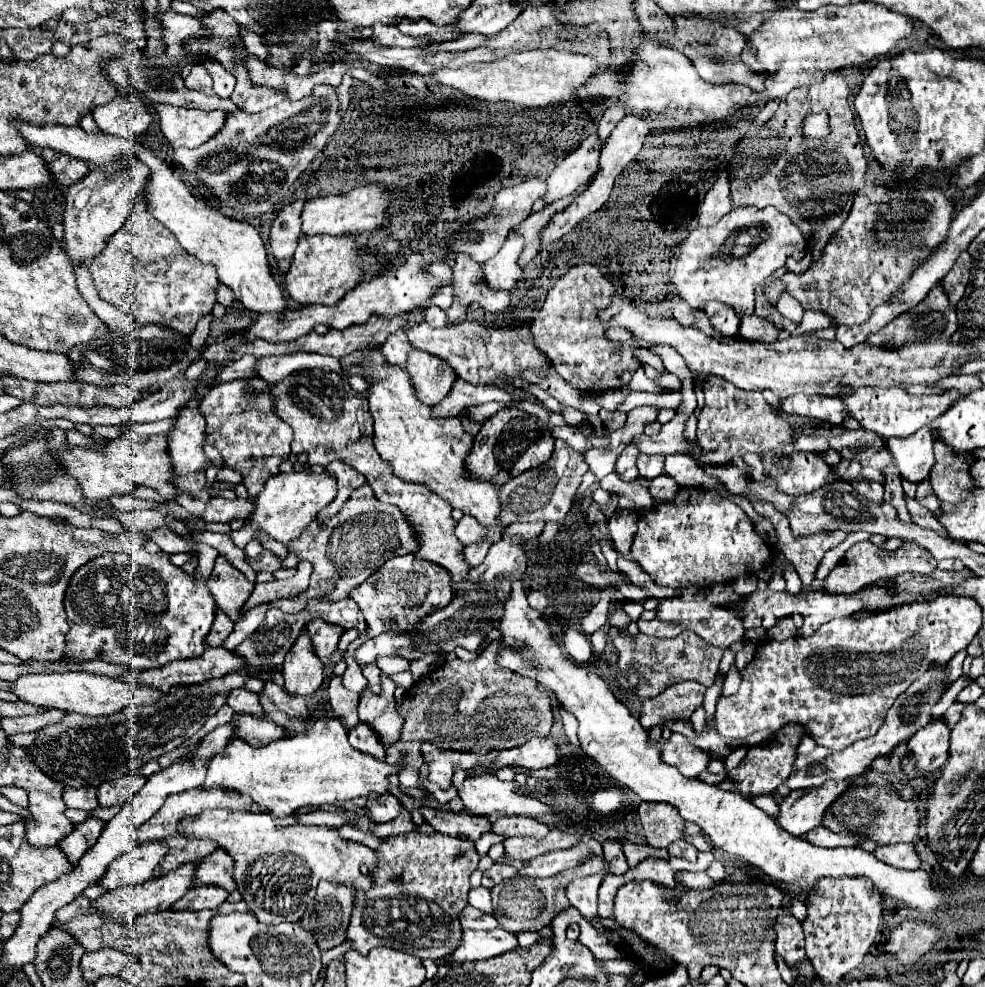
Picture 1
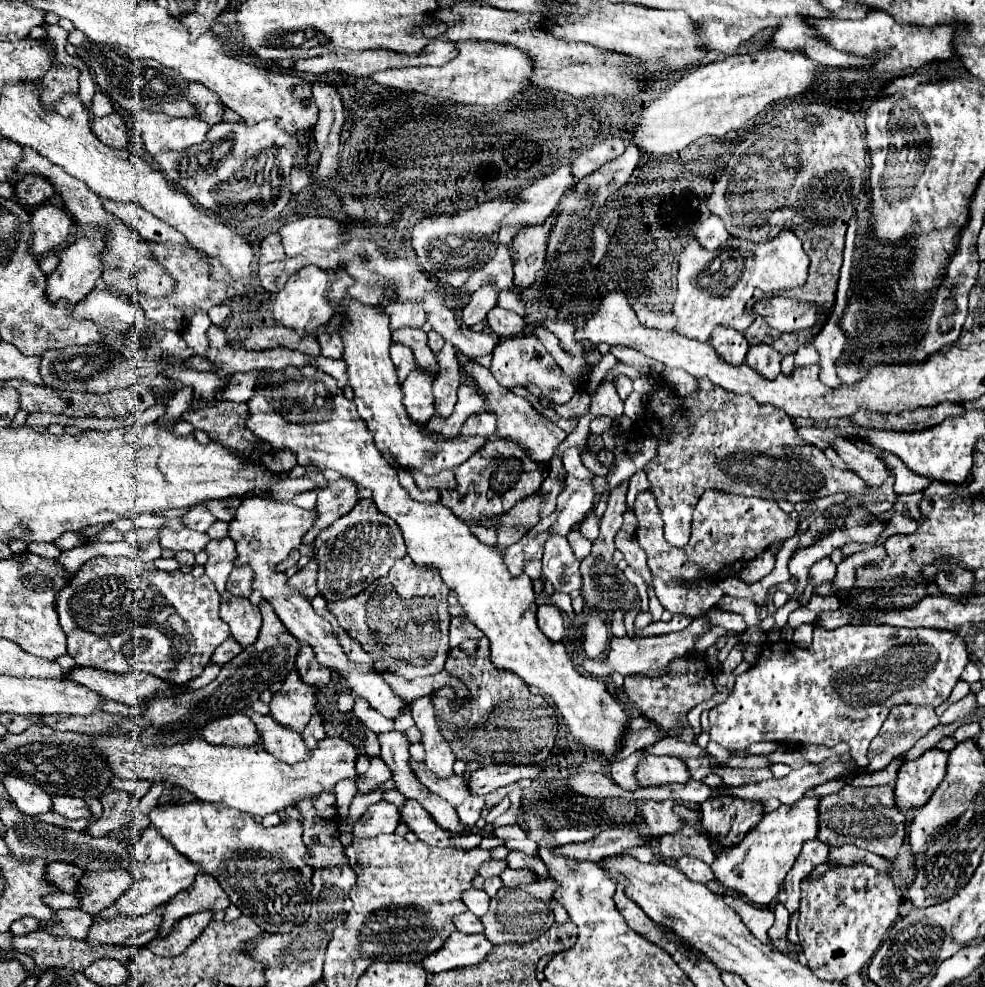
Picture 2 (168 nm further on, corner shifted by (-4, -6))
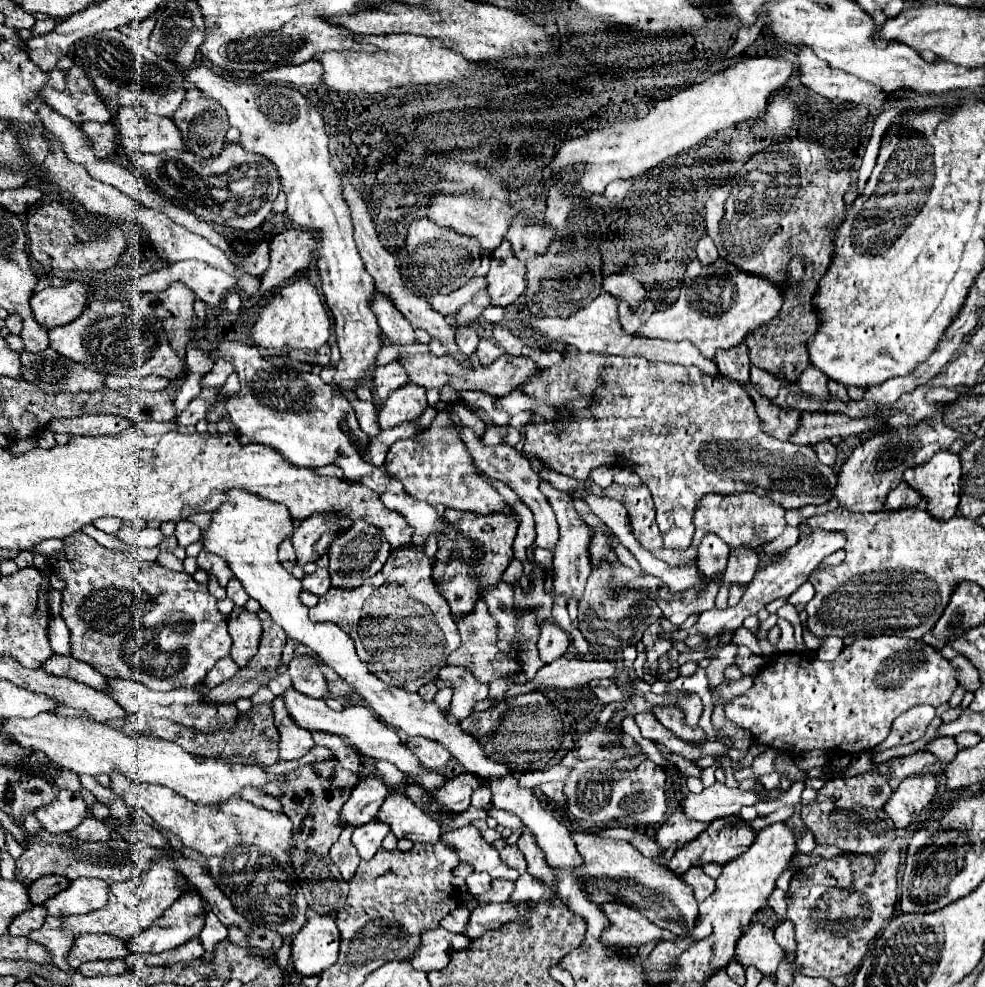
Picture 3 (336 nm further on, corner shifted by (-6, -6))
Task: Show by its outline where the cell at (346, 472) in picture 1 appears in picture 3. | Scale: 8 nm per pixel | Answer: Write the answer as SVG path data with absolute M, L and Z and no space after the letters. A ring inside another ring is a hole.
M311 516L299 524L293 532L291 542L295 548L295 562L299 566L317 562L335 540L337 518L335 516Z

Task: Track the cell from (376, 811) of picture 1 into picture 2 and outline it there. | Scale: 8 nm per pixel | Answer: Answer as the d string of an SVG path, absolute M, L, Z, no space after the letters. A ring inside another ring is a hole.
M379 800L377 804L371 804L365 814L357 820L353 828L355 838L375 838L379 834L391 834L395 832L399 824L399 810L395 804Z

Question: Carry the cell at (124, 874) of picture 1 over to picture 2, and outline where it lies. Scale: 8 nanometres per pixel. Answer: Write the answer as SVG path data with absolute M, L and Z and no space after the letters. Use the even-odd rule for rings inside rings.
M117 868L109 872L87 872L81 878L81 886L87 890L81 898L81 908L93 916L103 912L107 906L115 904L125 888L133 882L129 868Z

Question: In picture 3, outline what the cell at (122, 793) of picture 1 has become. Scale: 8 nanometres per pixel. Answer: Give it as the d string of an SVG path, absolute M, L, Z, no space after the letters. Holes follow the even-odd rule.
M83 820L75 828L75 832L71 836L77 838L77 840L85 840L85 842L101 842L101 840L109 840L111 838L111 830L101 820L97 820L97 822Z

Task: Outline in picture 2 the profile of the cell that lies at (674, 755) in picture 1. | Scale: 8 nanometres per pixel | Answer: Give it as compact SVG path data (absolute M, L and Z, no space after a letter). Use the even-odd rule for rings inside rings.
M643 756L635 776L639 780L639 786L661 786L691 780L687 764L673 756Z

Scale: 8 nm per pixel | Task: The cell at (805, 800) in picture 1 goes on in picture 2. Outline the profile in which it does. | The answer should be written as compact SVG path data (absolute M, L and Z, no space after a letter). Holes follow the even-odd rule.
M805 796L803 800L799 800L799 804L783 804L775 812L767 812L763 820L751 832L747 832L747 836L735 848L729 848L715 858L715 862L711 864L715 878L723 886L747 894L755 904L769 904L777 896L785 874L791 870L795 858L799 856L803 842L817 838L819 800L821 798L817 796Z

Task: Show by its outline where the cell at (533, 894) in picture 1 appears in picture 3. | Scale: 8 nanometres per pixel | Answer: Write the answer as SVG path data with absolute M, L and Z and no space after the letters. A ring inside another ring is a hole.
M505 902L505 904L483 904L483 906L477 906L473 912L471 912L471 920L469 924L465 926L465 936L469 938L479 938L483 936L483 932L487 930L493 930L493 928L499 928L511 920L517 920L521 916L521 912L525 914L527 912L527 906L529 904L511 904L511 902Z

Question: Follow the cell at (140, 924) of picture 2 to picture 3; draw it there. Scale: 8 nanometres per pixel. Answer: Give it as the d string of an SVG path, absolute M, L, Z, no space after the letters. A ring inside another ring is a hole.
M85 934L73 940L73 946L67 954L67 962L73 970L91 960L107 960L107 958L125 958L129 954L127 944L123 940L113 940L113 936L95 936Z

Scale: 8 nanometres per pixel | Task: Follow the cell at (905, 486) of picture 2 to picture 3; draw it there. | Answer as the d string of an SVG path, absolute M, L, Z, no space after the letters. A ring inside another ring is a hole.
M901 482L897 488L893 488L889 494L887 494L887 500L885 500L885 510L889 512L897 512L897 510L903 510L903 508L917 508L921 502L921 496L905 482Z

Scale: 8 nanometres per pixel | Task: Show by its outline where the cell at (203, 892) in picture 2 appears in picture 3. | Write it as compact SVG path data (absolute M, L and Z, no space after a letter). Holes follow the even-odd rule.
M185 892L185 894L181 894L181 900L177 900L177 904L171 904L145 932L139 932L137 936L133 936L133 940L127 942L127 948L133 954L167 952L167 950L173 950L173 948L197 938L203 924L205 924L203 898L199 894L195 894L195 892Z

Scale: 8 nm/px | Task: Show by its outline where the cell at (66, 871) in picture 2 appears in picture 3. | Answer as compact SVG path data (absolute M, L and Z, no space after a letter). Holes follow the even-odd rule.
M51 874L51 876L41 876L39 880L35 880L31 886L29 886L29 900L33 906L37 904L43 904L47 898L55 896L57 892L61 892L63 888L69 886L69 880L65 876L57 876L57 874Z

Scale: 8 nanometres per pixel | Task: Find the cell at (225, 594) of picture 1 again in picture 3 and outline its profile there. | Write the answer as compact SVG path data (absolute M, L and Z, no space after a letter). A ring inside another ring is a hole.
M235 610L229 618L229 636L233 638L231 646L231 658L239 668L243 668L259 648L261 640L261 620L257 614L251 614L247 610Z

